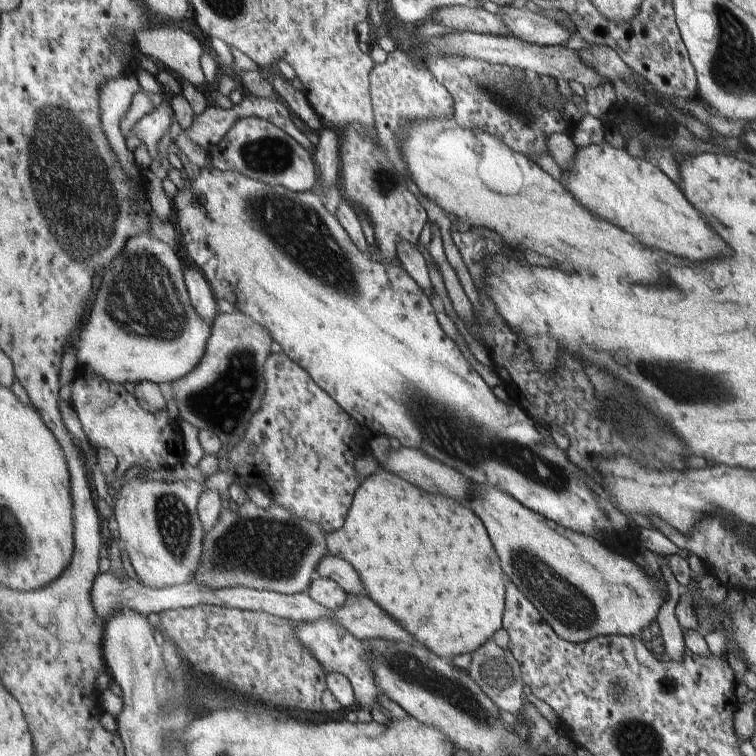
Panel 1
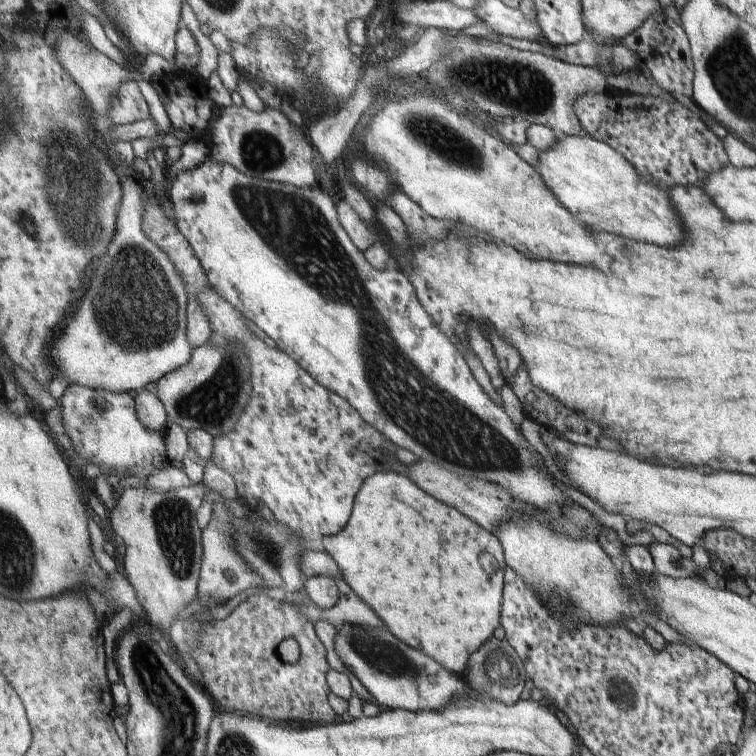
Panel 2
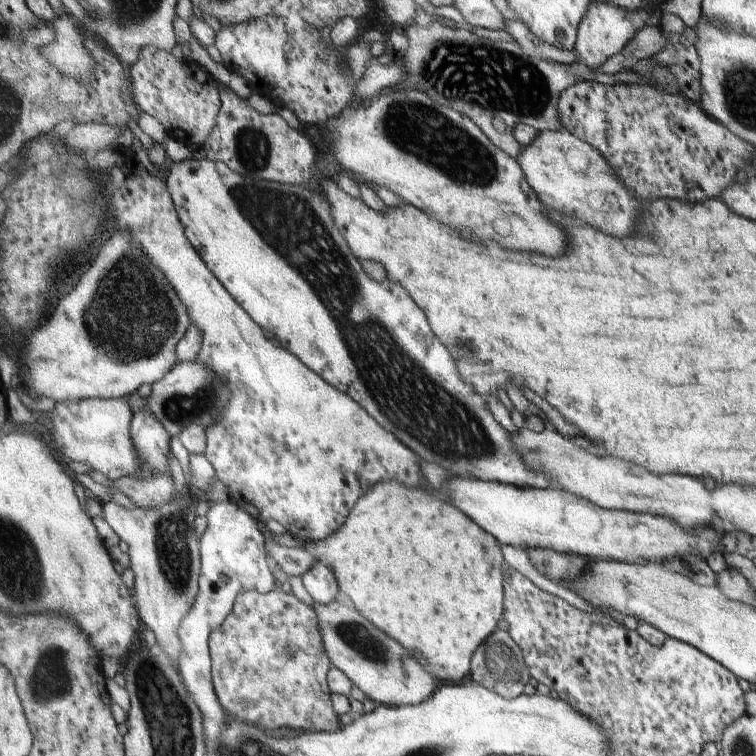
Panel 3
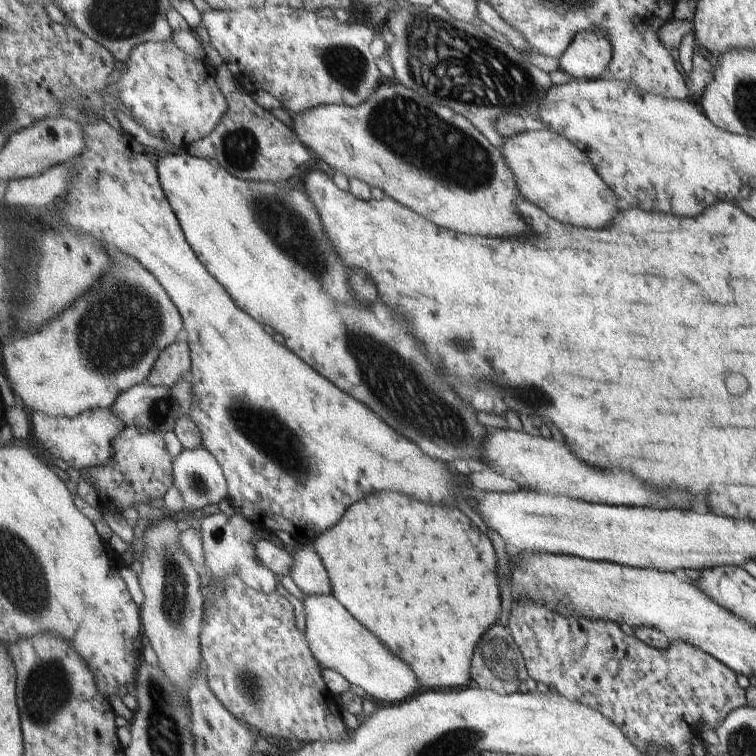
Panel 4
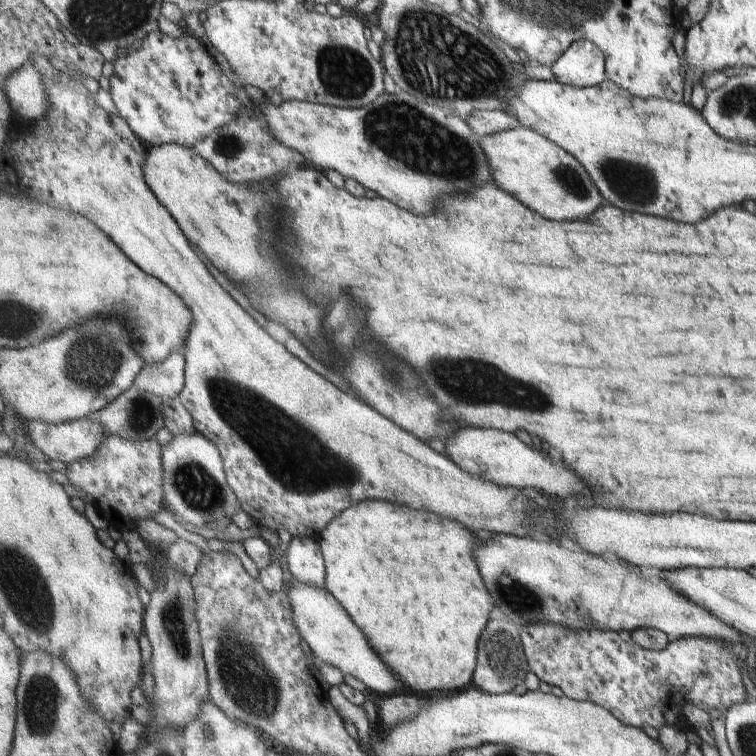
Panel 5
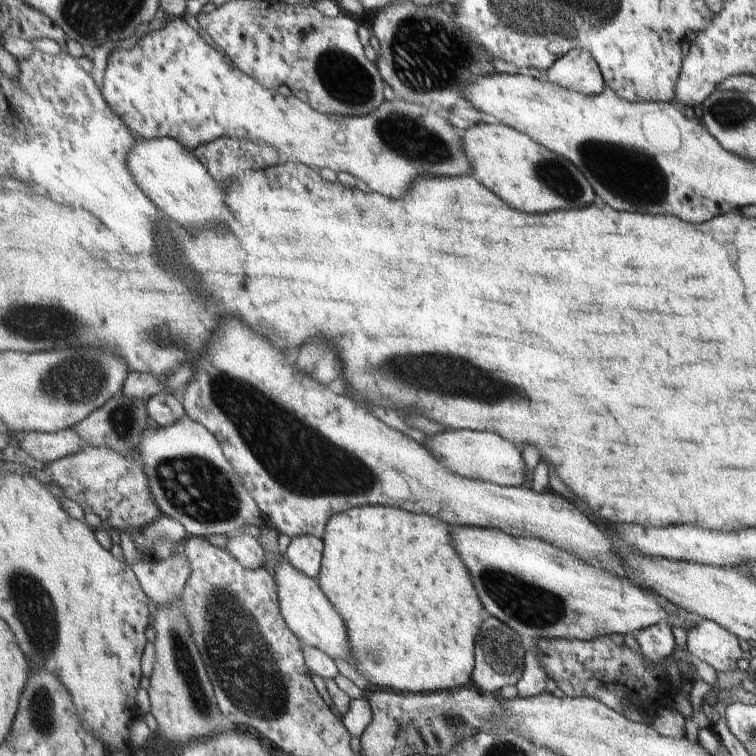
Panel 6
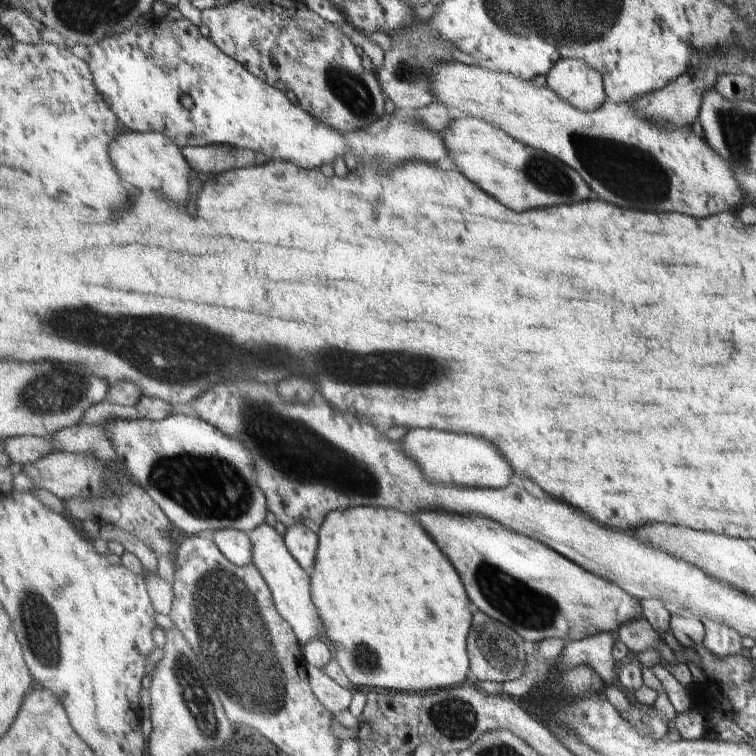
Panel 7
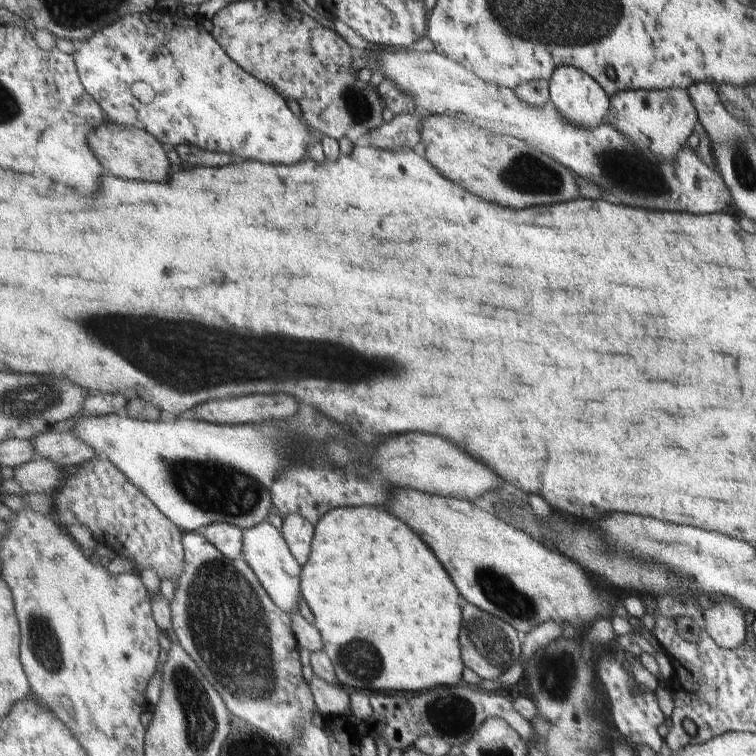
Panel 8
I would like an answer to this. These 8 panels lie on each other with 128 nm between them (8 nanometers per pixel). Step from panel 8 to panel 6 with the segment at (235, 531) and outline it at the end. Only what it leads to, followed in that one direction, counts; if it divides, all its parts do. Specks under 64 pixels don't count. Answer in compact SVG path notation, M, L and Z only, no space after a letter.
M239 531L227 536L225 548L235 556L235 560L248 569L261 568L266 564L266 552L258 538Z

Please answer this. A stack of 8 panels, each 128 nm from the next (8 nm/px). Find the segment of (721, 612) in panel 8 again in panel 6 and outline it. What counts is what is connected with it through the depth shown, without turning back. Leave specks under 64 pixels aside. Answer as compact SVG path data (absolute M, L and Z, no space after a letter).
M700 619L699 623L687 631L687 650L676 648L672 658L676 661L680 674L691 679L693 658L699 658L711 665L716 672L735 672L739 660L746 654L739 646L739 637L718 622Z

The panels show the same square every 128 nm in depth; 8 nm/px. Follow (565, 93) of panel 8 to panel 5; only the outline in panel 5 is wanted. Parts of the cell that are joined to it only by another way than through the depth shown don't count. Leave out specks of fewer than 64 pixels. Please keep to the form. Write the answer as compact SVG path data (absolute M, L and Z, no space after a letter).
M578 40L551 67L555 80L579 88L599 86L606 81L605 54L590 40Z

